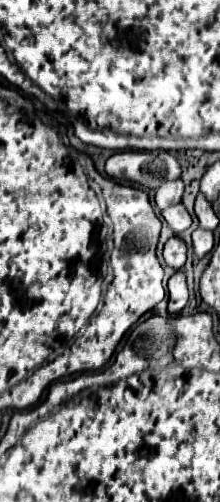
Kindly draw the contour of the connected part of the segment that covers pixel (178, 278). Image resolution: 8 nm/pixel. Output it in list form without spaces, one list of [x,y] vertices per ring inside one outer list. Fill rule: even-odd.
[[[176,271],[168,281],[168,313],[178,315],[188,305],[188,285],[182,271]]]

